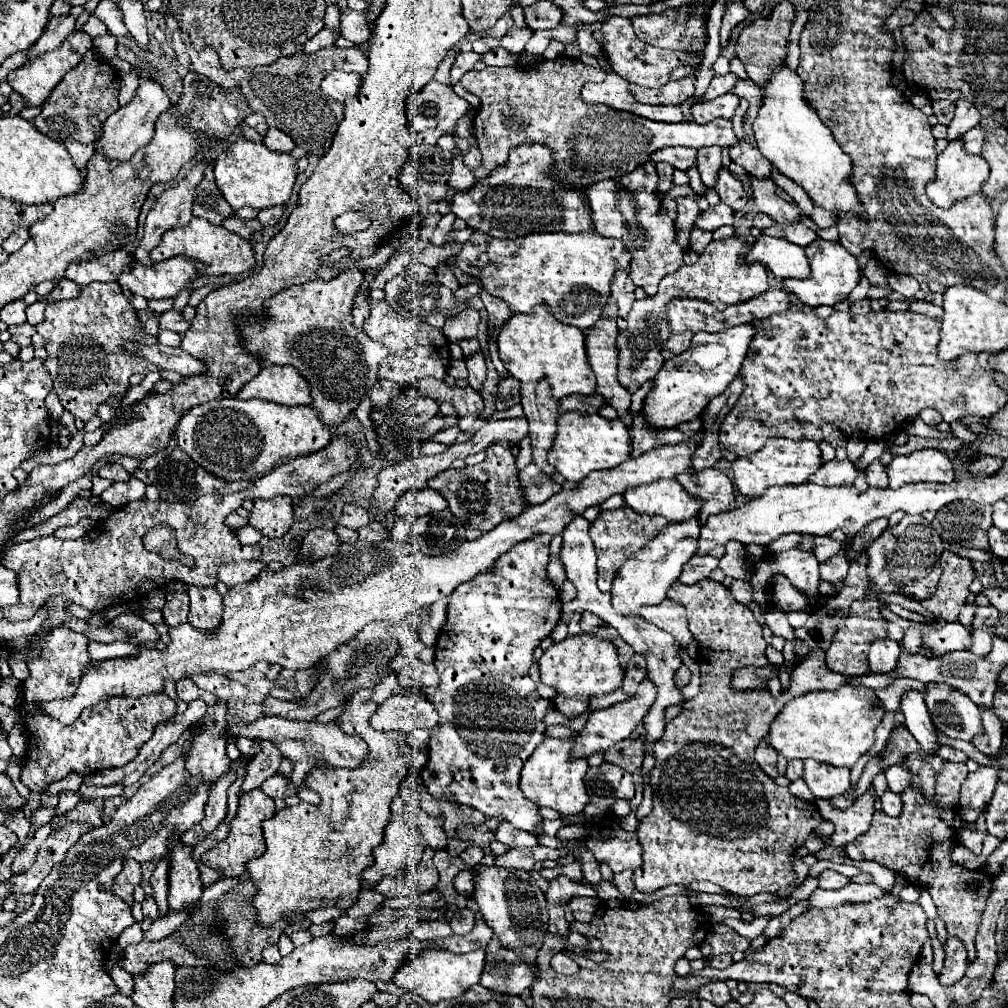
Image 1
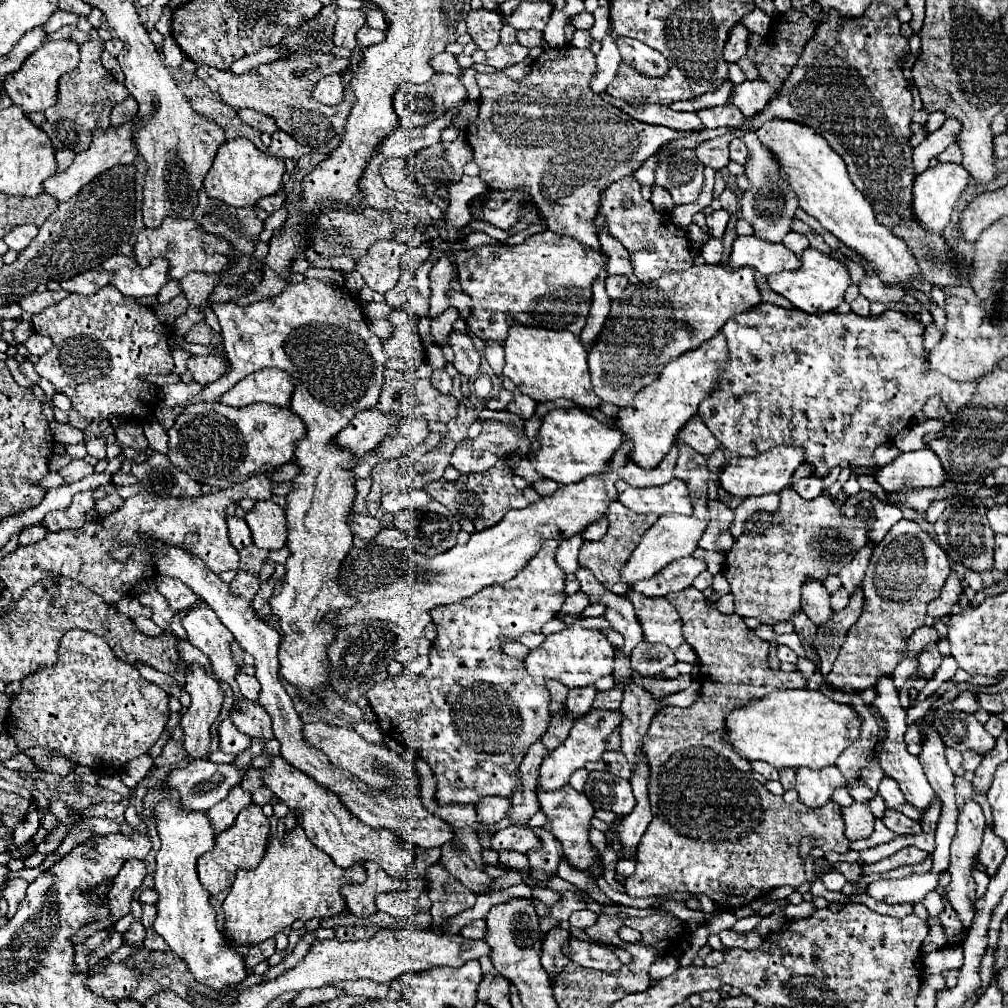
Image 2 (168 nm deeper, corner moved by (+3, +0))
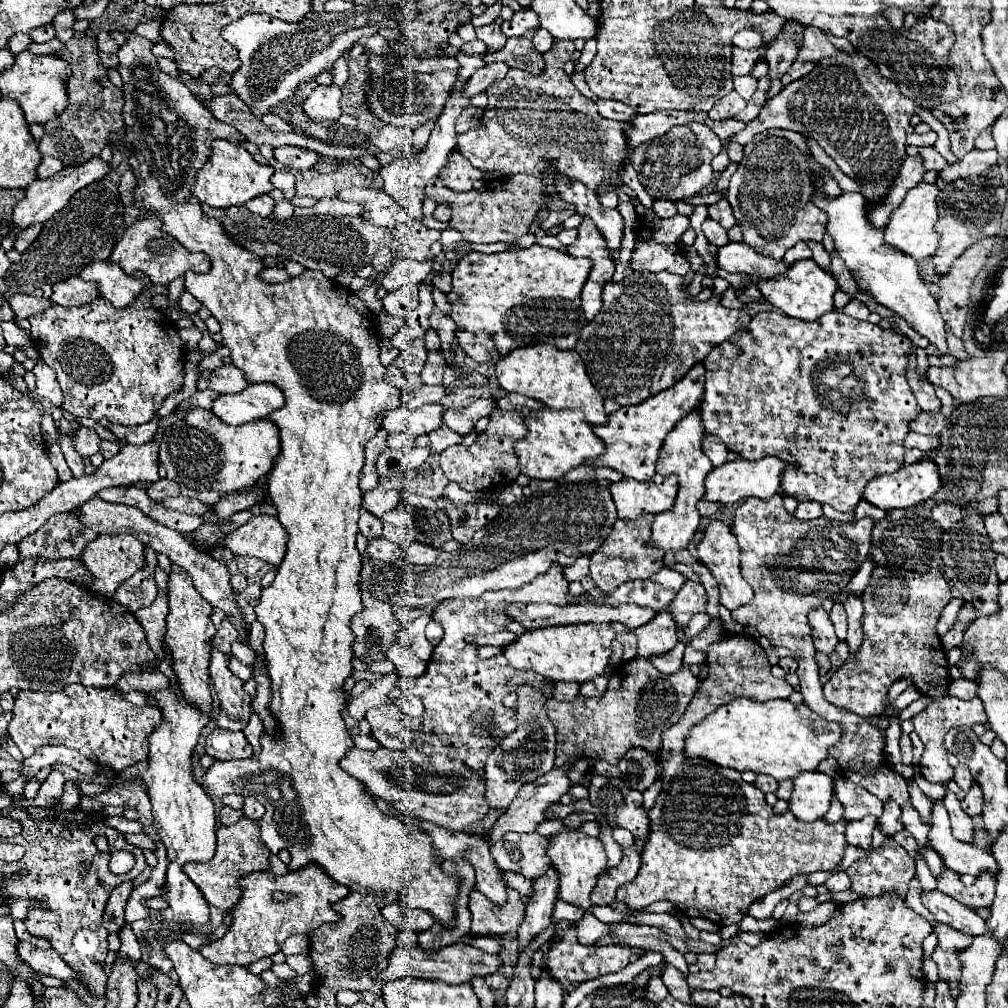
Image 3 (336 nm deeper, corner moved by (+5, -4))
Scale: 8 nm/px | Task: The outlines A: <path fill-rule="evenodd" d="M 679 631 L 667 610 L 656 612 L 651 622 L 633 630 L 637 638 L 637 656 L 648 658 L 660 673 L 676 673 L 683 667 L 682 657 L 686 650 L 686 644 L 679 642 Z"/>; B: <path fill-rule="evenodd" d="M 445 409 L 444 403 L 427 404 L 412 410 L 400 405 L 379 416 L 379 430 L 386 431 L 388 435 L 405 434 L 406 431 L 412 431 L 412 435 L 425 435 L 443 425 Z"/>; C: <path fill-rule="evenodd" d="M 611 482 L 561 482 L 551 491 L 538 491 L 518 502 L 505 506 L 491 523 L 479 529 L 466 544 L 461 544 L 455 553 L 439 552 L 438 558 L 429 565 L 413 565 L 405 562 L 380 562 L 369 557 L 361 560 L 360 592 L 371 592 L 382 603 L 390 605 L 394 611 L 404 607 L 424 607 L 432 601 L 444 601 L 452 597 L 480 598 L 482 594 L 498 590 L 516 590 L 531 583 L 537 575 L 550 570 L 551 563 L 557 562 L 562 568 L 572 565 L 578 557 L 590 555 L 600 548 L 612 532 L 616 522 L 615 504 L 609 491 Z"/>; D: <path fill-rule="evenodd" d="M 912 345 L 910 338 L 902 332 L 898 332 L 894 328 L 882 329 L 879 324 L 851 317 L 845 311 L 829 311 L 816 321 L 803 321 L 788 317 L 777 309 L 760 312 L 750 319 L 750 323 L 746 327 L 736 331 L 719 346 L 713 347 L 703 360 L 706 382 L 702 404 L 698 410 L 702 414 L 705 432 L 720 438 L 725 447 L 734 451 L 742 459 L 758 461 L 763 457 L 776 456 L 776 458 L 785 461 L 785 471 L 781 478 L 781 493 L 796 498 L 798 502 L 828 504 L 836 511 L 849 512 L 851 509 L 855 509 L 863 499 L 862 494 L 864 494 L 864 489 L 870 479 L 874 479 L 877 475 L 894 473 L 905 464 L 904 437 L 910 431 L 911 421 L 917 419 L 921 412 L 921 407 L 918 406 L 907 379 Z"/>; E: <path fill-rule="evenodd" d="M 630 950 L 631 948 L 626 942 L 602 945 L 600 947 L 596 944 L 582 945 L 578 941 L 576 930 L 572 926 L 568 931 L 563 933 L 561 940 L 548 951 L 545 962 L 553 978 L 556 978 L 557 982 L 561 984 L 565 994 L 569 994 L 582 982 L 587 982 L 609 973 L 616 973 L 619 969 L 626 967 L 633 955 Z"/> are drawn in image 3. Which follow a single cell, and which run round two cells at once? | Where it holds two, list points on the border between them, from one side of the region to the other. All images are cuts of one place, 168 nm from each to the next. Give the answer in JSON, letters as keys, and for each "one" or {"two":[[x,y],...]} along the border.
{"A":{"two":[[678,641],[666,652],[652,654],[648,658]]},"B":"one","C":"one","D":"one","E":"one"}

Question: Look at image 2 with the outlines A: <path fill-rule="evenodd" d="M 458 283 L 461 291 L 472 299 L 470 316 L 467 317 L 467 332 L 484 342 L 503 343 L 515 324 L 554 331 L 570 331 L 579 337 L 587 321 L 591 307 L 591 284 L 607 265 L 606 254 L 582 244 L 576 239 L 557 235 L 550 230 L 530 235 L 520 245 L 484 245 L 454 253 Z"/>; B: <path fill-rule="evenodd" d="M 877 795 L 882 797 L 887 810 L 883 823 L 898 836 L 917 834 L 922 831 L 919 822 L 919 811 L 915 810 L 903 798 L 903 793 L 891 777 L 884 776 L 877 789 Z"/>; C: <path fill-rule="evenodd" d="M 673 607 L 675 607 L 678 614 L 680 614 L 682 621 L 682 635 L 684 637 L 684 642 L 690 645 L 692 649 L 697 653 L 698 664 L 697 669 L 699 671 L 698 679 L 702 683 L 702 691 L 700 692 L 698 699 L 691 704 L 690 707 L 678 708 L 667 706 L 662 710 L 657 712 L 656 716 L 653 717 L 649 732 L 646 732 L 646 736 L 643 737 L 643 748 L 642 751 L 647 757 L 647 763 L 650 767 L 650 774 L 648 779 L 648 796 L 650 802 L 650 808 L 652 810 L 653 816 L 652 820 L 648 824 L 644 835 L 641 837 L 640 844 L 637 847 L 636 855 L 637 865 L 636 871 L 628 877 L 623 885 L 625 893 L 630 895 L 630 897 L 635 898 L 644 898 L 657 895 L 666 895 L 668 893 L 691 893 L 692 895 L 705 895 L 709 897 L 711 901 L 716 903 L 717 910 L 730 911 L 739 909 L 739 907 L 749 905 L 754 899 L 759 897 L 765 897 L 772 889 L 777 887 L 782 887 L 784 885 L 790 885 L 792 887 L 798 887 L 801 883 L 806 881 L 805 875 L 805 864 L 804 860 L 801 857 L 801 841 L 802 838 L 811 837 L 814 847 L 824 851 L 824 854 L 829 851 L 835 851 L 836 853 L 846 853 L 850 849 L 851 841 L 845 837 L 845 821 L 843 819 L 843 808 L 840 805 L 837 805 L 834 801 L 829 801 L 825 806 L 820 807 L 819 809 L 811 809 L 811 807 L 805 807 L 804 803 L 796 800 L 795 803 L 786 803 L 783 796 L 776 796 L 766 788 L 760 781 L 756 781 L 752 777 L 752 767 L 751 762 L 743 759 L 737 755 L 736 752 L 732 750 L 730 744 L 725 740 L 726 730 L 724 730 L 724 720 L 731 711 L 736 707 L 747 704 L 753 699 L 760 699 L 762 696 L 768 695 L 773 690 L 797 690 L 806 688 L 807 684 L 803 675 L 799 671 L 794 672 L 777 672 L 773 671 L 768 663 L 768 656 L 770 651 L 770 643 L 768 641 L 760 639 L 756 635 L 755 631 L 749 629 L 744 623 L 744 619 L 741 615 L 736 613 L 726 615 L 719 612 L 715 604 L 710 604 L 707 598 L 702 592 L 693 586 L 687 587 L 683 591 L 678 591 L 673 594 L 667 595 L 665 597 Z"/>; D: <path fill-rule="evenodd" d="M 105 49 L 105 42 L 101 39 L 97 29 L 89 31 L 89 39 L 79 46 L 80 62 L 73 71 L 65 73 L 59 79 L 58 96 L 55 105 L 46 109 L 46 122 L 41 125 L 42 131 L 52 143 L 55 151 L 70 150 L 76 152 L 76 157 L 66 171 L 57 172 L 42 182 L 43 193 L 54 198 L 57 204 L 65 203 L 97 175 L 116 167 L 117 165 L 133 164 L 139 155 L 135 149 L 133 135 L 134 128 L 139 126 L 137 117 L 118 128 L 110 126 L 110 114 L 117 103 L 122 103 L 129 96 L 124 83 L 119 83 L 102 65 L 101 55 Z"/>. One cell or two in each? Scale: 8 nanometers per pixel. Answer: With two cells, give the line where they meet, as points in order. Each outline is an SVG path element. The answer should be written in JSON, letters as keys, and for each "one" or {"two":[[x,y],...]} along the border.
{"A":"one","B":{"two":[[887,809],[897,810],[909,818],[918,820]]},"C":"one","D":{"two":[[109,126],[104,129],[96,129],[92,133],[89,146],[85,150],[76,153]]}}

